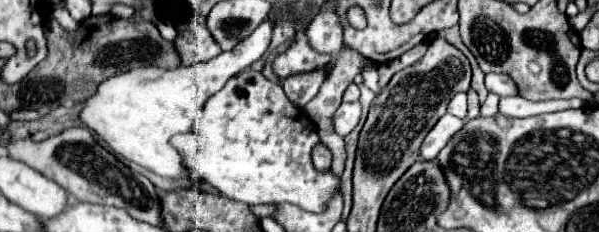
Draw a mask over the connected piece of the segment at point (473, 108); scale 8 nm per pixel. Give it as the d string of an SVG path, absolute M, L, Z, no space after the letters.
M474 89L468 91L468 117L466 119L474 119L480 115L480 101L478 101L478 93Z

